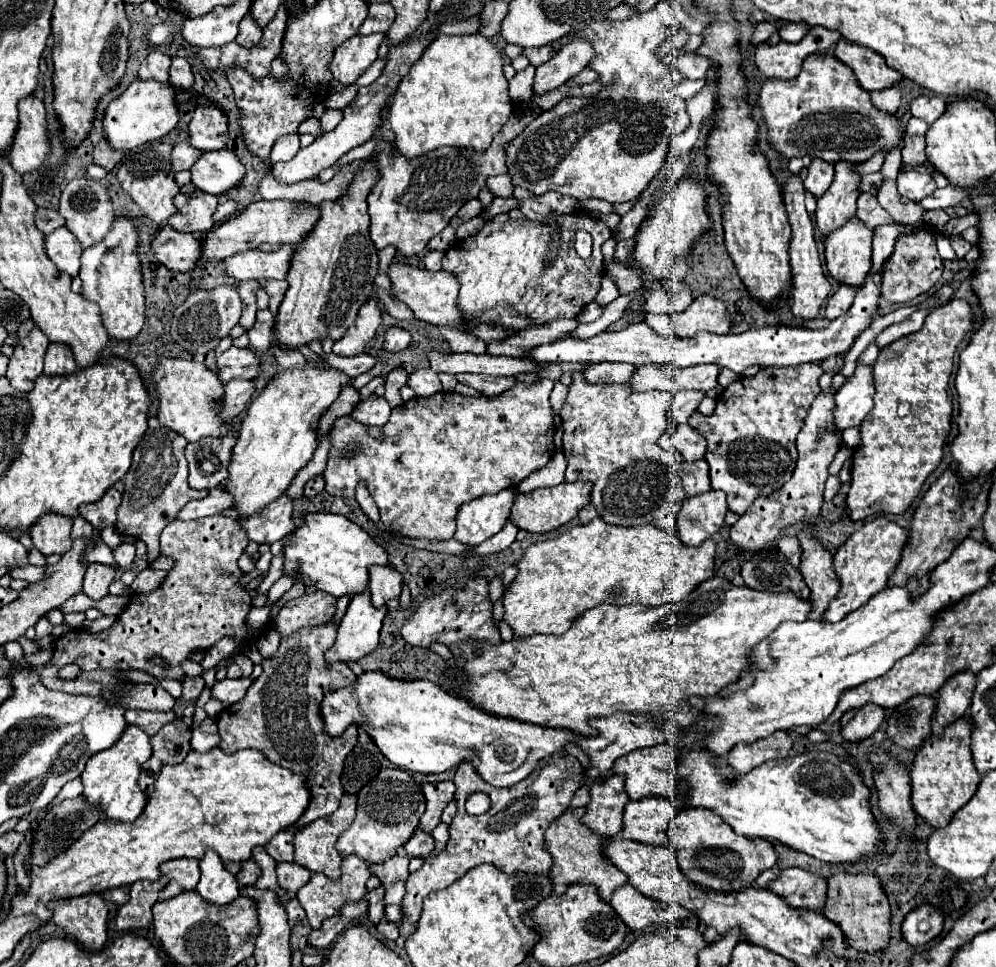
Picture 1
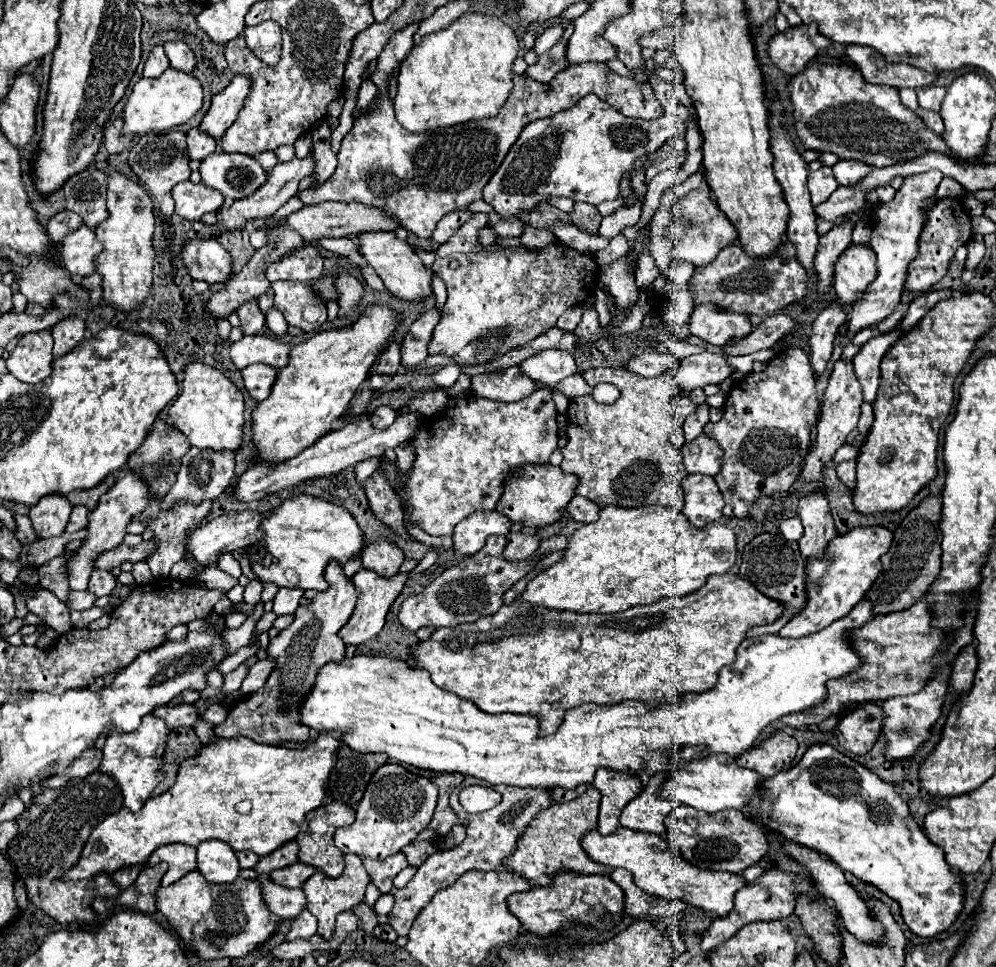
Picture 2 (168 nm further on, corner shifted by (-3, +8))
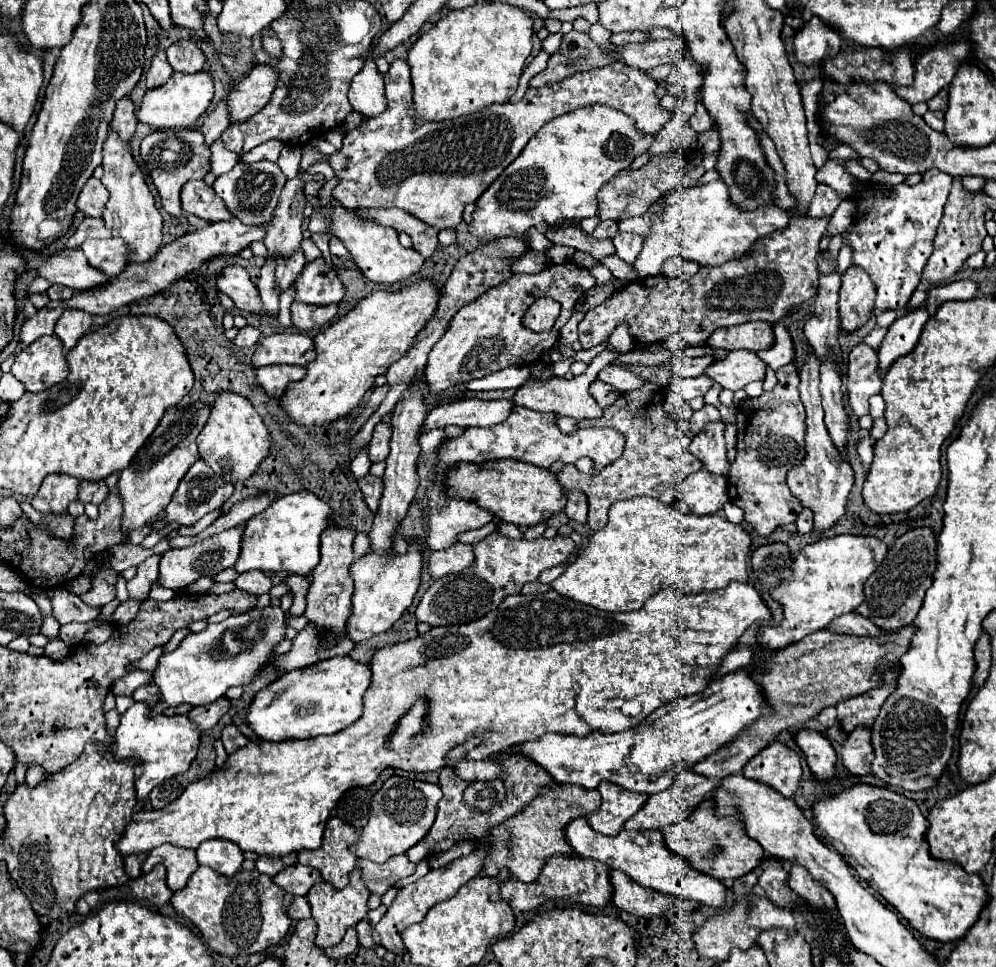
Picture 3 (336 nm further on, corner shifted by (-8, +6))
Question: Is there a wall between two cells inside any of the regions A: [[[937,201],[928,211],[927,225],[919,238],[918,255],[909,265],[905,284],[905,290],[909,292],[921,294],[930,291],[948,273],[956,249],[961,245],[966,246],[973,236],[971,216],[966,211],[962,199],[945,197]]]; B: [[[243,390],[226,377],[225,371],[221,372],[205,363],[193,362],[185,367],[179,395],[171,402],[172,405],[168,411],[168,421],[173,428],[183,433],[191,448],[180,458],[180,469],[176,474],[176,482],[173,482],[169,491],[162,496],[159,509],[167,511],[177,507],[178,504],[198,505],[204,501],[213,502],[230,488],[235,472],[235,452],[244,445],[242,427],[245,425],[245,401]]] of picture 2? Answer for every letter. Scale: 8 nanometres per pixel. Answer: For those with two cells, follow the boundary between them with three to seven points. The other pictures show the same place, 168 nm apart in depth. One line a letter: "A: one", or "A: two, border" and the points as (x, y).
A: one
B: two, border (191, 448), (206, 448), (217, 452), (234, 452)

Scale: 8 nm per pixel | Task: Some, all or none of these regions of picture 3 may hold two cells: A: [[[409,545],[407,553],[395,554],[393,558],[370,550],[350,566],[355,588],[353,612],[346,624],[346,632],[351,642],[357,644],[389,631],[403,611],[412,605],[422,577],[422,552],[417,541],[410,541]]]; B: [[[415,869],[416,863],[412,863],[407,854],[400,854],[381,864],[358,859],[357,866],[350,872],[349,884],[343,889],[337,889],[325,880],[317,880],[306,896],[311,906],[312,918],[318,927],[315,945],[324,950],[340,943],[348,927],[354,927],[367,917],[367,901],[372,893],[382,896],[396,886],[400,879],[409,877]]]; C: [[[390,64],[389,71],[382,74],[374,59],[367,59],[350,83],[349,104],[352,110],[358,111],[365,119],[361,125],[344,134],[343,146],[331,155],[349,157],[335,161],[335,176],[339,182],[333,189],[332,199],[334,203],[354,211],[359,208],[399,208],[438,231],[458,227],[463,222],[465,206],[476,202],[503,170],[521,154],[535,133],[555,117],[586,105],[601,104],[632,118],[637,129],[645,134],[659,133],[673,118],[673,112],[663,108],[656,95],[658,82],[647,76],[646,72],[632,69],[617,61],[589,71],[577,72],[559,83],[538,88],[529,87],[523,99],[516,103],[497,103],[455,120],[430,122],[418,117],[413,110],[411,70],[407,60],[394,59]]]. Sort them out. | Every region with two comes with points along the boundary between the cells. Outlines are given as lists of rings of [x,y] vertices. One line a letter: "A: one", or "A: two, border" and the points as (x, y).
A: one
B: two, border (357, 865), (360, 871), (360, 879), (371, 893)
C: two, border (383, 74), (385, 107), (379, 113), (365, 118)

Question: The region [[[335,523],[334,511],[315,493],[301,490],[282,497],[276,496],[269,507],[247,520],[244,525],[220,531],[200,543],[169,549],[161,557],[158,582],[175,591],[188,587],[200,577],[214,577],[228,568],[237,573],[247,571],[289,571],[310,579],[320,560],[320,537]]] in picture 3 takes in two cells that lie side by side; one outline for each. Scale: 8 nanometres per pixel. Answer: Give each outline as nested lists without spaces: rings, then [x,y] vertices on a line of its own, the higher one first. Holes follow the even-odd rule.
[[[311,491],[276,496],[269,507],[244,524],[241,552],[232,569],[239,574],[252,570],[273,571],[275,574],[289,571],[310,579],[320,560],[321,534],[334,523],[333,509]]]
[[[244,525],[234,526],[209,536],[200,543],[178,549],[169,549],[161,557],[158,582],[164,588],[185,591],[189,584],[197,581],[200,577],[214,577],[220,571],[232,568],[239,559],[243,532]]]

